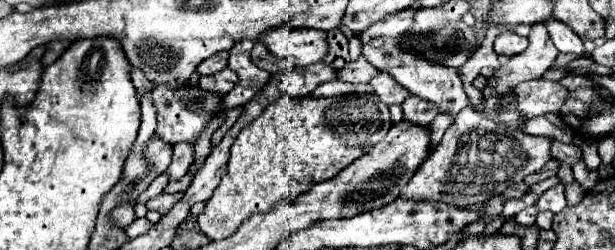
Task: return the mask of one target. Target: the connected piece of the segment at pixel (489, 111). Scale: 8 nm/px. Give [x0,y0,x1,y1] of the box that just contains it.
[477,23,559,129]

